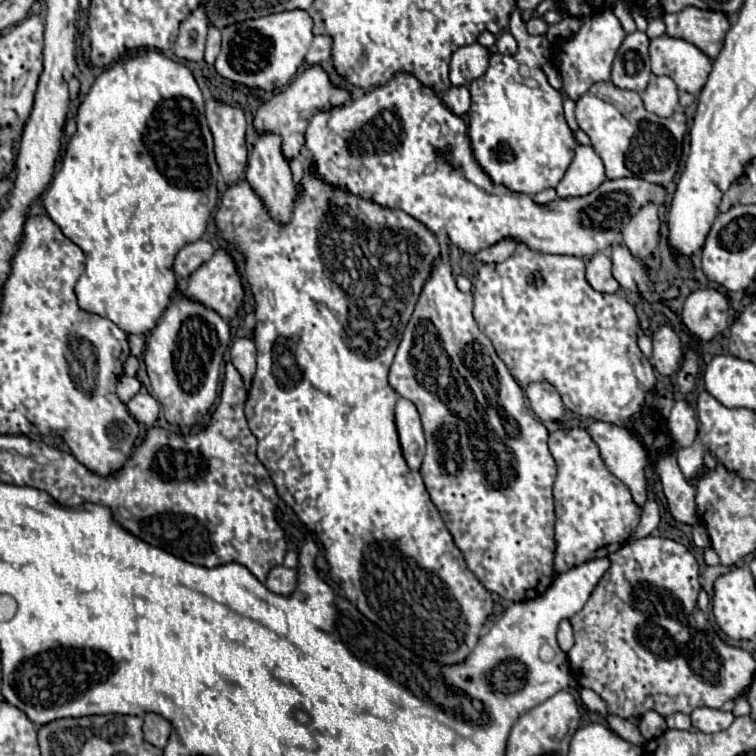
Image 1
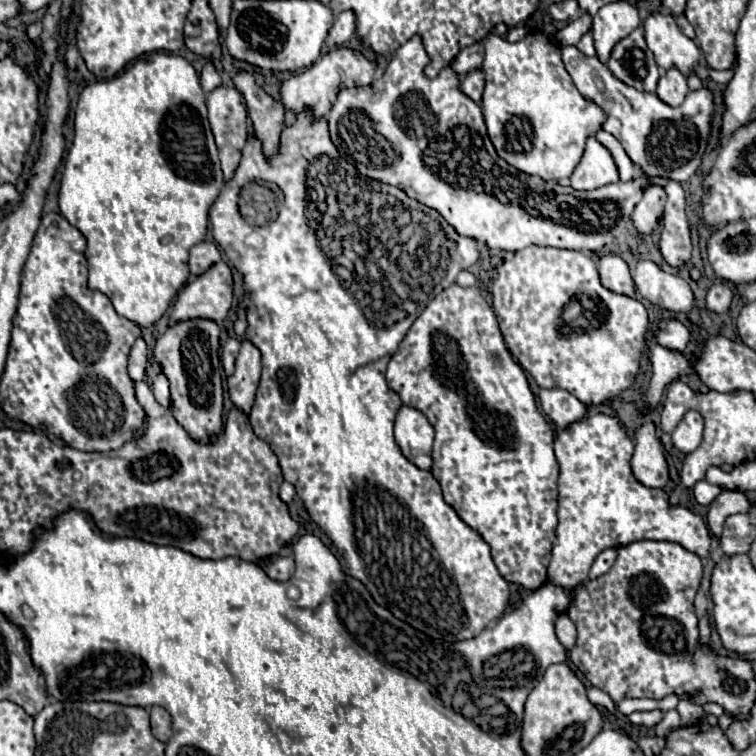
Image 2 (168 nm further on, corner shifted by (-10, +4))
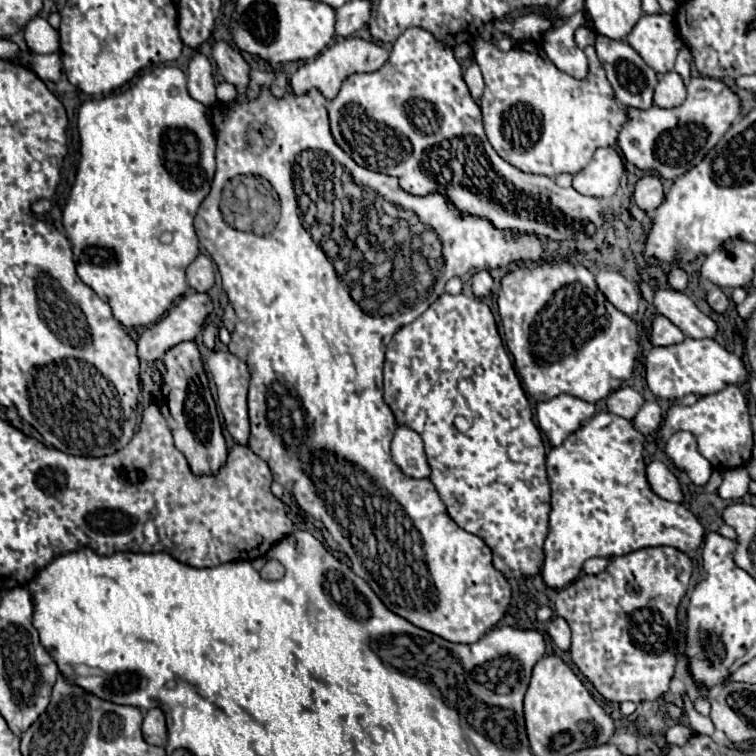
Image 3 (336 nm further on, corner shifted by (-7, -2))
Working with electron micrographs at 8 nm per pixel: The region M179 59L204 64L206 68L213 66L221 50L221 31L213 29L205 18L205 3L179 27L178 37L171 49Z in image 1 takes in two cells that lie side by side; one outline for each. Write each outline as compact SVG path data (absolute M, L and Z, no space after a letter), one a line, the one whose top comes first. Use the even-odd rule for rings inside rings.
M203 2L188 19L181 22L172 52L179 59L190 63L194 63L193 60L200 64L204 63L208 30L209 24L205 18L205 3Z
M209 25L203 63L206 66L206 68L213 66L215 64L215 60L218 57L218 54L220 54L220 50L221 50L221 31L213 29L212 25Z

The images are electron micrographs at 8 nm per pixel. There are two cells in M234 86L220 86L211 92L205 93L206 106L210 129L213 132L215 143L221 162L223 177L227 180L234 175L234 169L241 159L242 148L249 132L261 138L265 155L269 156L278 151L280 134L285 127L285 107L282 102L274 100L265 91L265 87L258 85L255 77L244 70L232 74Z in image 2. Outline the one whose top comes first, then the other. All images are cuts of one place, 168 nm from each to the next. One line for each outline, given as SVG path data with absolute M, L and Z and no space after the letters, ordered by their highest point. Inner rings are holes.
M236 71L231 79L233 87L244 97L251 132L261 138L265 155L275 154L278 151L280 134L285 127L284 105L281 101L274 100L265 91L264 86L258 85L254 75L250 72Z
M221 85L215 90L205 93L205 96L210 129L213 132L218 149L223 177L227 180L231 175L234 175L234 169L238 166L239 159L241 159L246 137L251 132L247 106L242 94L232 86Z

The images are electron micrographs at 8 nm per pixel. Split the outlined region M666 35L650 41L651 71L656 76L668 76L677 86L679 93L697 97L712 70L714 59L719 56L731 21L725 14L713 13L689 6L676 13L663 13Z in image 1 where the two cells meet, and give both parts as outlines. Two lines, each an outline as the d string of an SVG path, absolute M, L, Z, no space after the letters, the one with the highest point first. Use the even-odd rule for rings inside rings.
M689 6L676 13L663 13L667 36L686 40L700 48L711 61L719 56L731 21L725 14L713 13Z
M662 35L650 41L649 52L653 75L670 77L679 93L699 95L713 65L700 48L686 40Z

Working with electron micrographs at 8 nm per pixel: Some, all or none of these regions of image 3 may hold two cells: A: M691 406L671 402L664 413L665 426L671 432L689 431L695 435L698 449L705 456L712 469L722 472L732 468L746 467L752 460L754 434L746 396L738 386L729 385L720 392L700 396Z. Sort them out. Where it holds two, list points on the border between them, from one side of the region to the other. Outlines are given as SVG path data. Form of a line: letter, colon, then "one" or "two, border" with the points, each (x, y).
A: one

